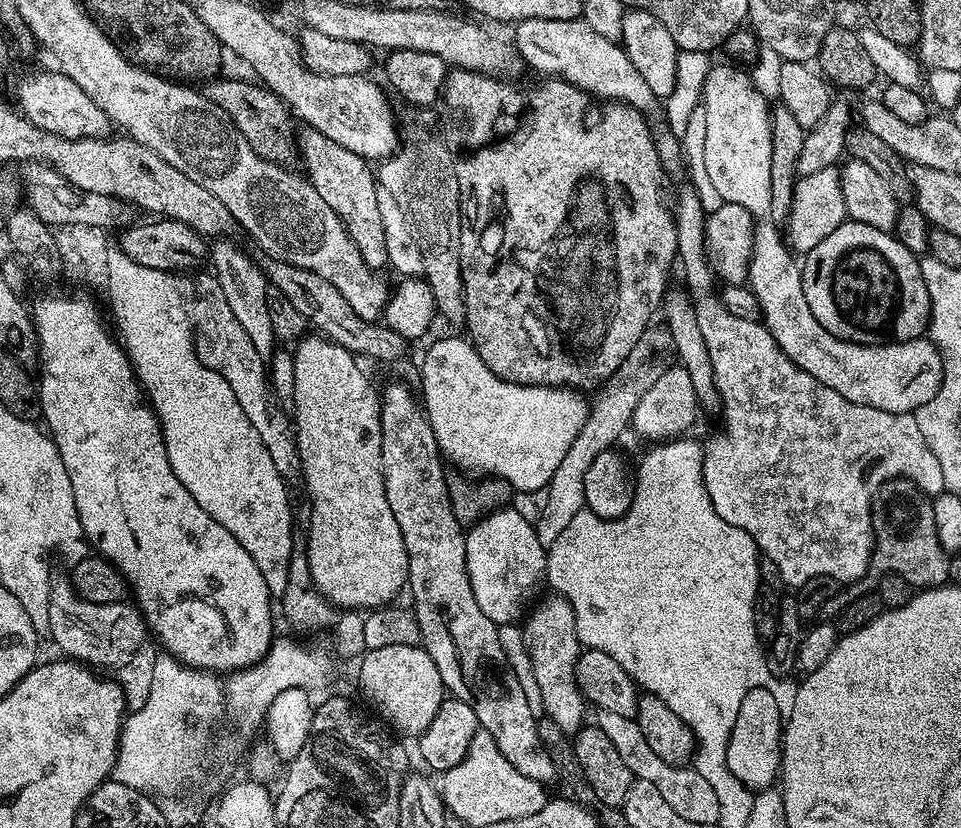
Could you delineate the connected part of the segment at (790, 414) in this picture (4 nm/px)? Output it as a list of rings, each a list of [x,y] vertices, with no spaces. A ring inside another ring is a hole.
[[[719,299],[695,301],[698,314],[698,326],[702,329],[702,338],[705,339],[706,354],[710,356],[710,366],[714,368],[714,382],[718,386],[718,394],[724,412],[724,433],[721,436],[712,436],[703,445],[704,485],[706,494],[710,494],[710,502],[717,514],[732,526],[738,526],[750,534],[755,542],[759,555],[770,558],[778,566],[785,585],[799,586],[819,576],[829,576],[837,582],[851,582],[861,580],[868,572],[868,563],[872,561],[872,499],[876,492],[888,480],[909,480],[917,484],[925,496],[931,498],[945,491],[942,478],[942,466],[938,466],[938,458],[934,458],[934,450],[926,446],[926,438],[922,438],[922,430],[918,430],[915,415],[910,412],[890,414],[886,410],[874,410],[874,406],[862,406],[858,402],[850,402],[850,398],[842,398],[842,394],[835,392],[830,386],[822,386],[818,378],[810,378],[774,342],[774,338],[764,327],[763,323],[747,321],[736,314],[728,312],[727,306]]]

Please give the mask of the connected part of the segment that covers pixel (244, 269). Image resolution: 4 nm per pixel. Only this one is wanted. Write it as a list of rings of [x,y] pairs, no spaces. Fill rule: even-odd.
[[[216,238],[210,244],[210,265],[214,273],[218,286],[222,286],[222,294],[226,294],[226,303],[238,318],[238,323],[246,330],[246,335],[250,337],[250,342],[254,342],[254,350],[260,357],[271,357],[278,341],[274,334],[274,326],[270,326],[270,308],[268,297],[270,295],[270,285],[264,276],[264,271],[260,269],[259,263],[251,260],[238,245],[228,238]]]

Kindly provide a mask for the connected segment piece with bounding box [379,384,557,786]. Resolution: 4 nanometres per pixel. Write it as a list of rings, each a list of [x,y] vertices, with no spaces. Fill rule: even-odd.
[[[388,384],[379,393],[380,398],[380,425],[382,426],[382,450],[380,457],[382,458],[382,470],[380,473],[384,476],[384,485],[386,486],[386,502],[390,502],[390,511],[393,512],[394,518],[398,521],[398,530],[402,530],[402,542],[406,546],[406,554],[408,555],[408,583],[407,591],[412,591],[411,607],[416,614],[416,624],[420,628],[420,644],[429,652],[430,658],[434,660],[434,665],[438,668],[438,673],[441,675],[441,682],[445,689],[455,699],[466,702],[466,706],[470,706],[470,710],[474,710],[476,722],[479,727],[485,728],[490,734],[490,738],[494,738],[494,742],[498,746],[498,750],[502,750],[502,758],[506,758],[506,762],[510,762],[522,774],[526,774],[526,778],[534,778],[539,784],[548,786],[551,785],[551,780],[557,779],[556,767],[554,762],[550,762],[550,758],[546,754],[544,744],[540,736],[536,733],[536,720],[532,717],[532,708],[528,705],[528,696],[524,693],[524,688],[520,685],[521,677],[516,674],[510,674],[506,667],[506,653],[502,642],[499,641],[499,627],[494,622],[490,622],[490,618],[486,618],[486,614],[482,614],[482,609],[478,607],[478,601],[474,598],[474,590],[470,586],[470,578],[466,570],[466,546],[464,545],[465,529],[458,522],[458,518],[454,518],[454,510],[450,506],[450,494],[448,493],[448,477],[446,475],[446,464],[440,455],[440,447],[434,438],[434,430],[430,426],[428,416],[424,412],[424,405],[418,399],[417,393],[407,388],[404,384]]]

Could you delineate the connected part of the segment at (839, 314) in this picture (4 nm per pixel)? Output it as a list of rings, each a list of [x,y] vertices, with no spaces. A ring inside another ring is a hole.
[[[845,219],[838,230],[833,230],[806,253],[800,269],[802,274],[802,290],[806,294],[806,302],[830,330],[843,340],[855,344],[882,344],[902,340],[919,340],[928,331],[928,319],[932,317],[930,294],[926,290],[926,282],[922,278],[920,260],[892,232],[883,232],[874,226],[866,226],[857,220]]]

